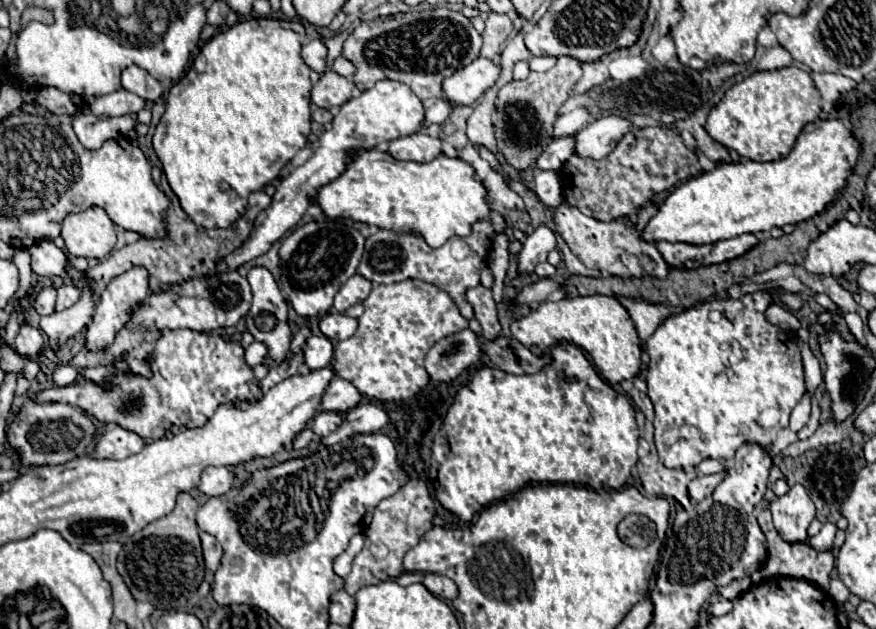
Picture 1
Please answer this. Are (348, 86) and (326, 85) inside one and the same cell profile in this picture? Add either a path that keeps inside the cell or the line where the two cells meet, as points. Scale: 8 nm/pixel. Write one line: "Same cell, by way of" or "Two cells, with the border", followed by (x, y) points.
Same cell, by way of (337, 82)

